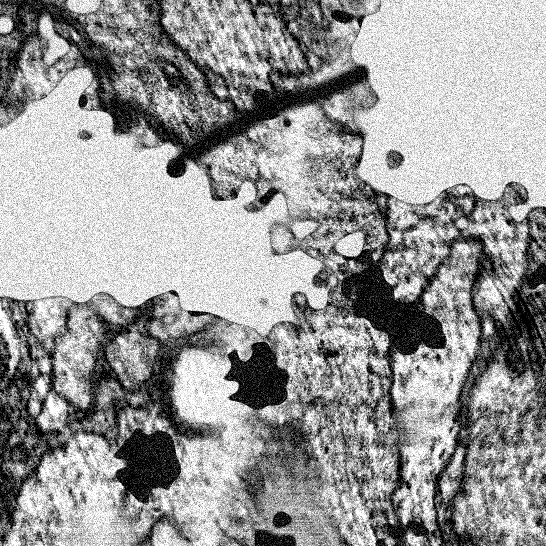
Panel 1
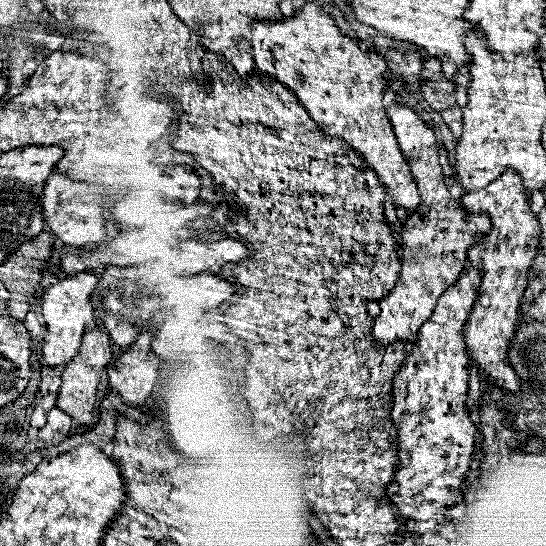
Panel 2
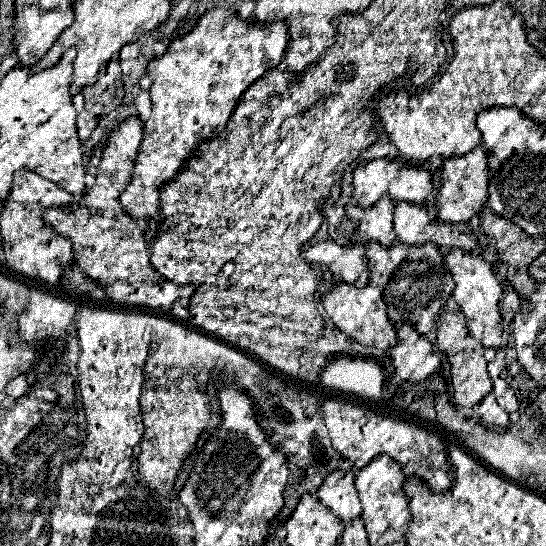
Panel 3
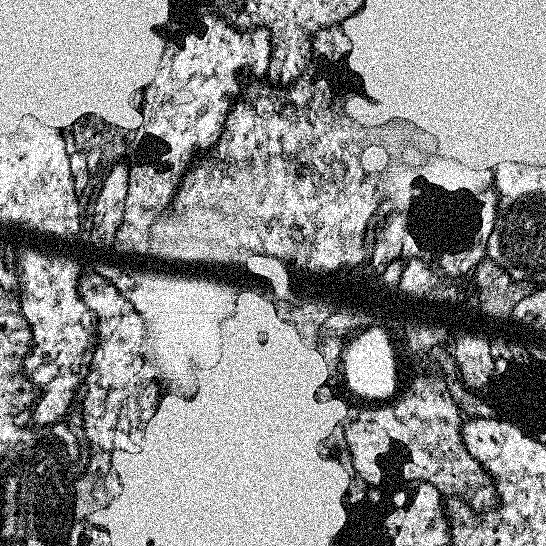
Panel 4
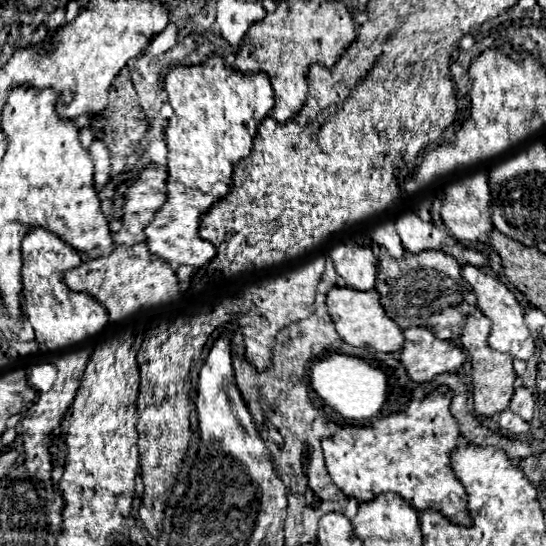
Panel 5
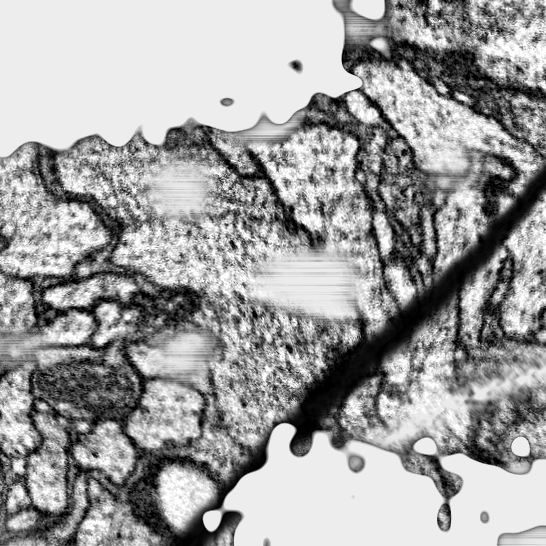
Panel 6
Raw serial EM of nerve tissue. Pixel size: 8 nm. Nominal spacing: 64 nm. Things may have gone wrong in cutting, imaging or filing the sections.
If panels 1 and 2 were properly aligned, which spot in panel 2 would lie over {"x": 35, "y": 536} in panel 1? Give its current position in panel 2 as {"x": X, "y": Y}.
{"x": 30, "y": 532}

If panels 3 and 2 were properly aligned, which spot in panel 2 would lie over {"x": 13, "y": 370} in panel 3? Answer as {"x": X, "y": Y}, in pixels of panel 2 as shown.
{"x": 540, "y": 423}

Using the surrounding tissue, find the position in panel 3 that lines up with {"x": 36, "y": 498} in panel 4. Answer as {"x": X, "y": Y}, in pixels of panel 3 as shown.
{"x": 23, "y": 472}

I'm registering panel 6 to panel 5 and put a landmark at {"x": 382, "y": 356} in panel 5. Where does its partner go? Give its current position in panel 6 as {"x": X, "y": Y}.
{"x": 157, "y": 453}

